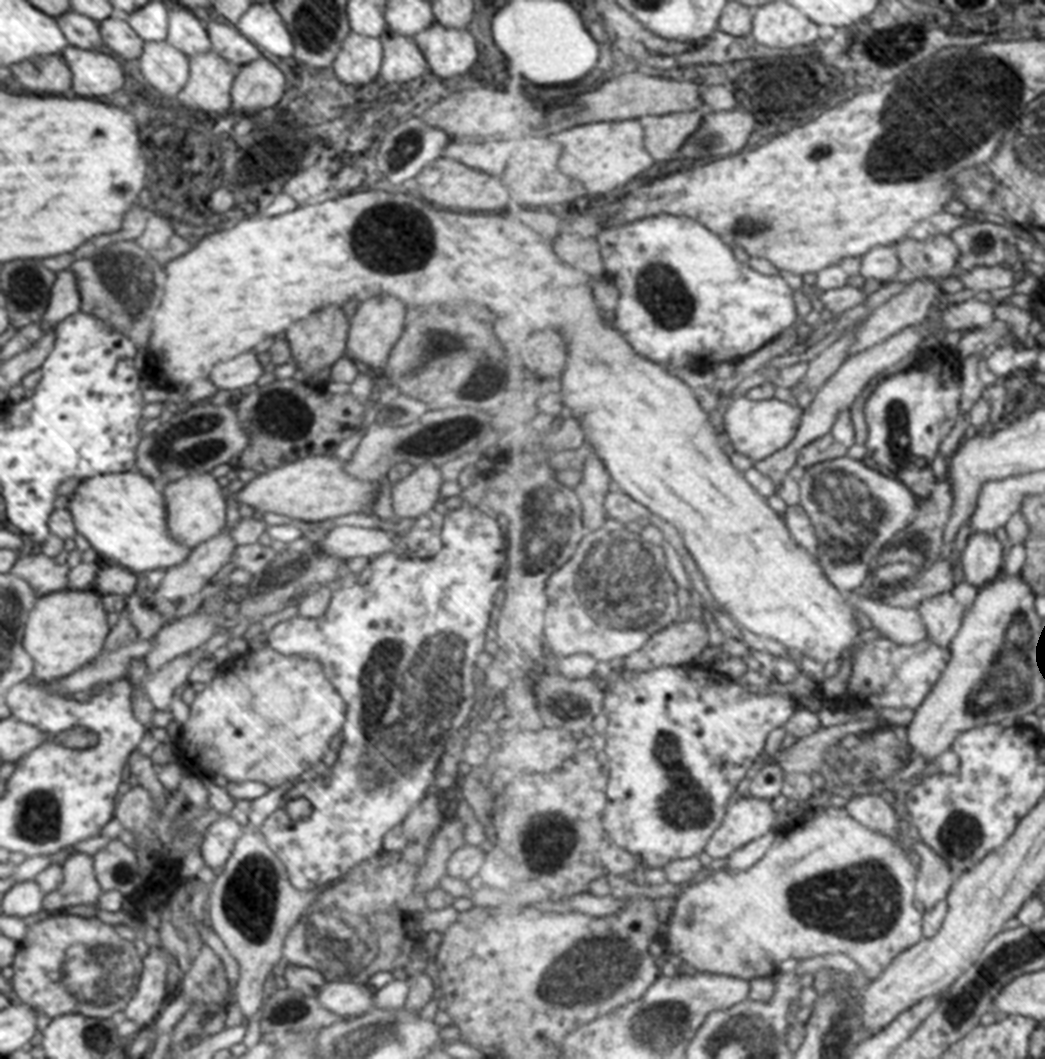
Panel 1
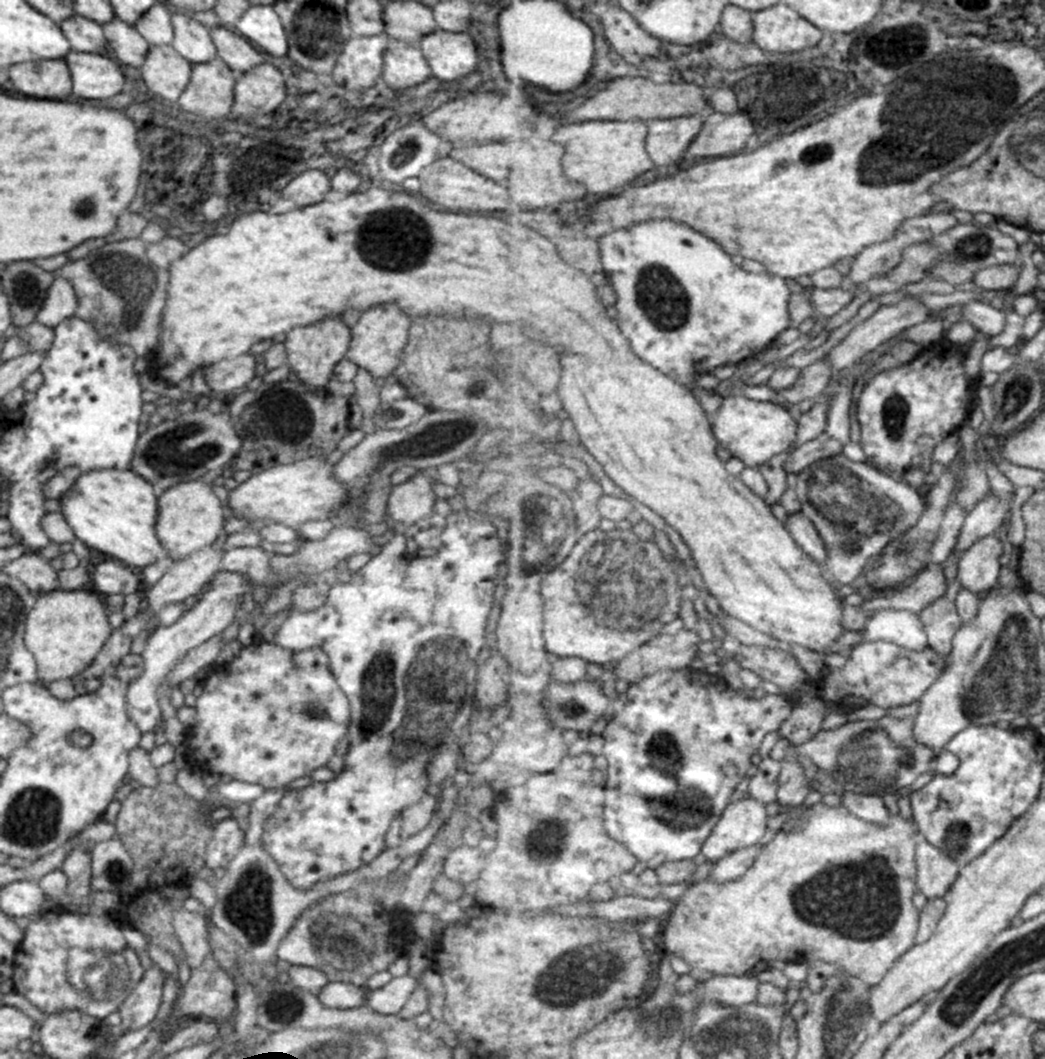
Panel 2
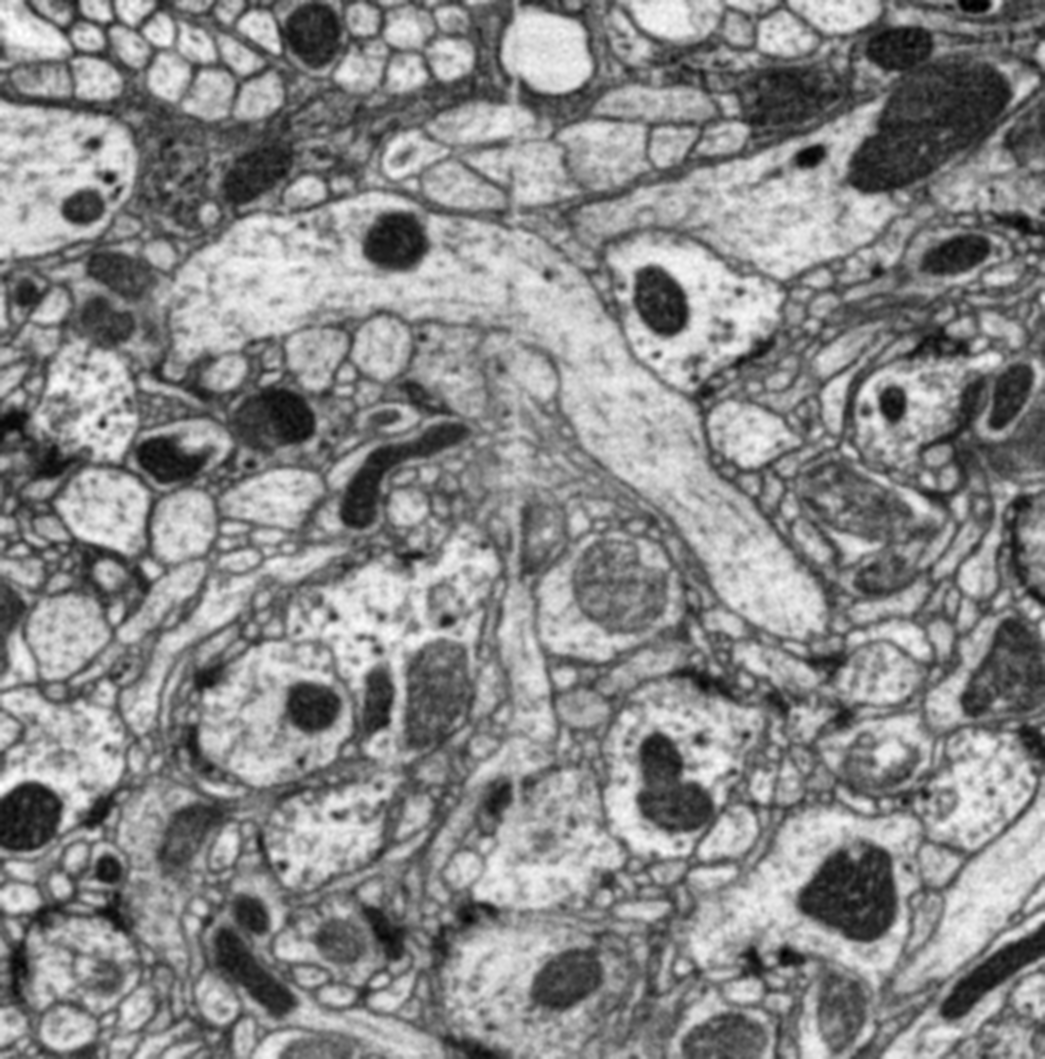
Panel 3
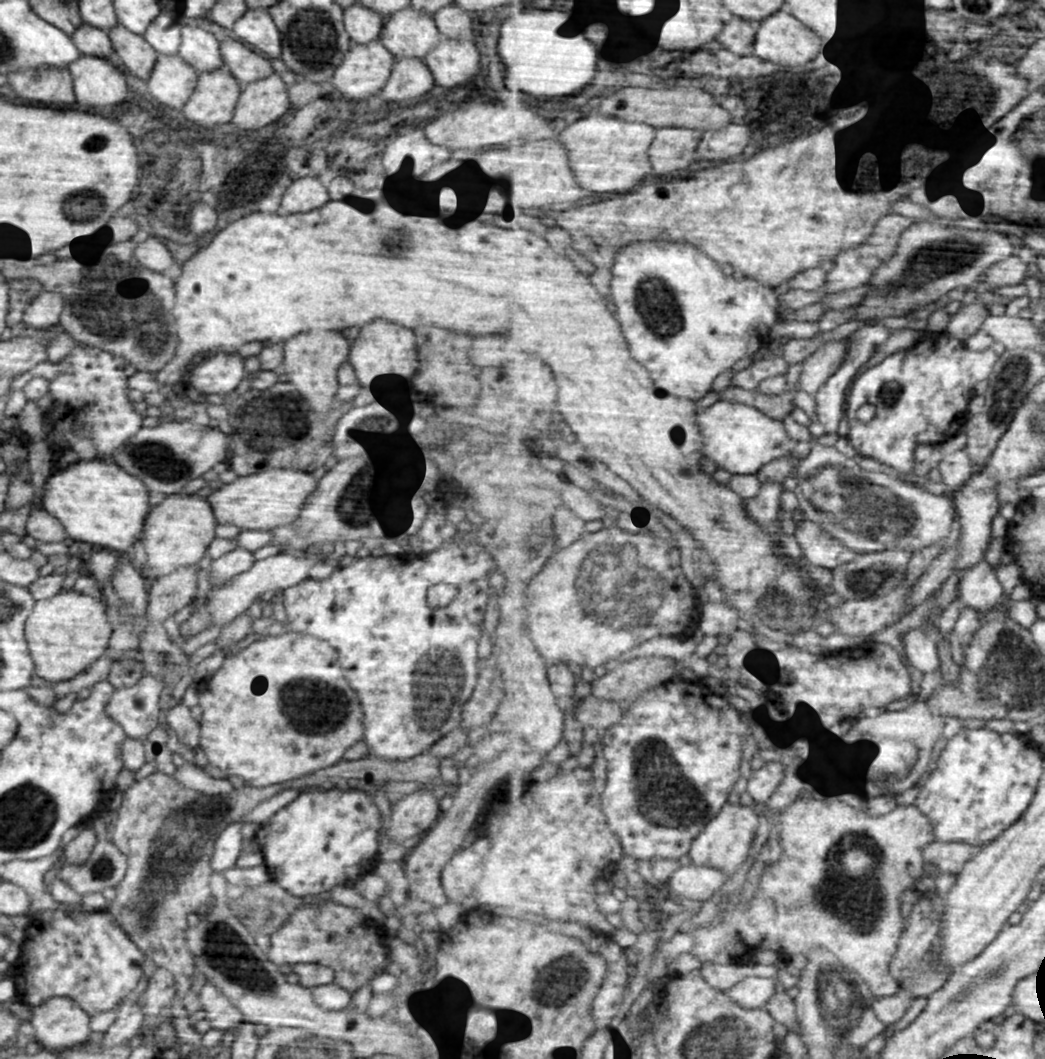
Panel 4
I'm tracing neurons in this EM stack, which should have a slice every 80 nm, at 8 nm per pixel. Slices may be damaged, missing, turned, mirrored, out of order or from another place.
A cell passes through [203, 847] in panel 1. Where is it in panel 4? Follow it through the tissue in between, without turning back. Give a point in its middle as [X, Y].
[228, 846]

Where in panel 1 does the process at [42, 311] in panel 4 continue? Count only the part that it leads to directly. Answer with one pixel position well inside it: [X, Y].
[64, 301]

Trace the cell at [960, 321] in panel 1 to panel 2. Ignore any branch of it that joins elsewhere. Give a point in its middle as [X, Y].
[985, 318]

